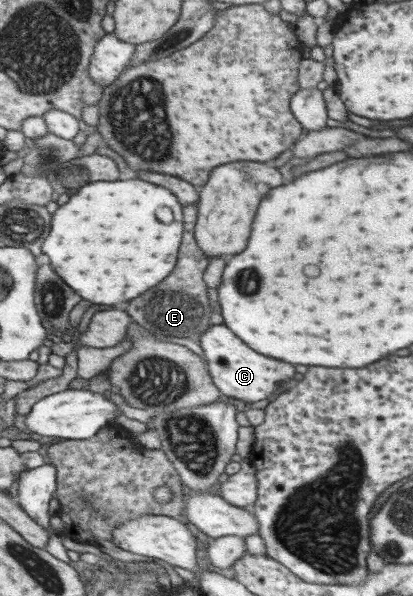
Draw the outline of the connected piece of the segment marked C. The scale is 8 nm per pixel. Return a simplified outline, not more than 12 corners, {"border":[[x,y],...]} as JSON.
{"border":[[224,324],[193,344],[223,399],[271,399],[294,367],[248,349]]}

